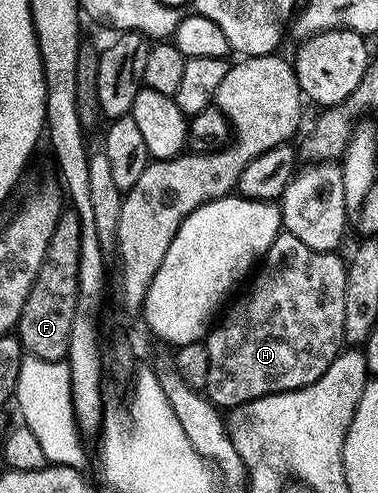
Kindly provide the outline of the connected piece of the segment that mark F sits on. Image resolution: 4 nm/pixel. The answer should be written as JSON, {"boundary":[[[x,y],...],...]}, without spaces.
{"boundary":[[[63,212],[59,216],[61,228],[55,228],[57,232],[67,232],[67,238],[51,238],[47,241],[45,260],[33,280],[33,288],[25,300],[25,308],[21,308],[17,337],[24,351],[30,357],[49,360],[50,362],[61,362],[67,357],[69,348],[69,332],[73,328],[73,308],[79,299],[79,281],[77,280],[77,268],[79,267],[79,241],[85,233],[84,227],[80,226],[74,212]]]}

